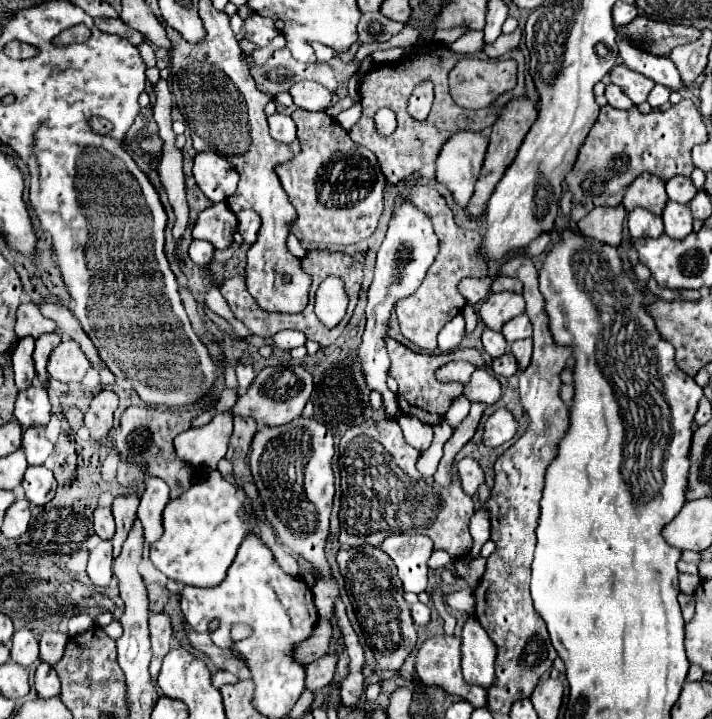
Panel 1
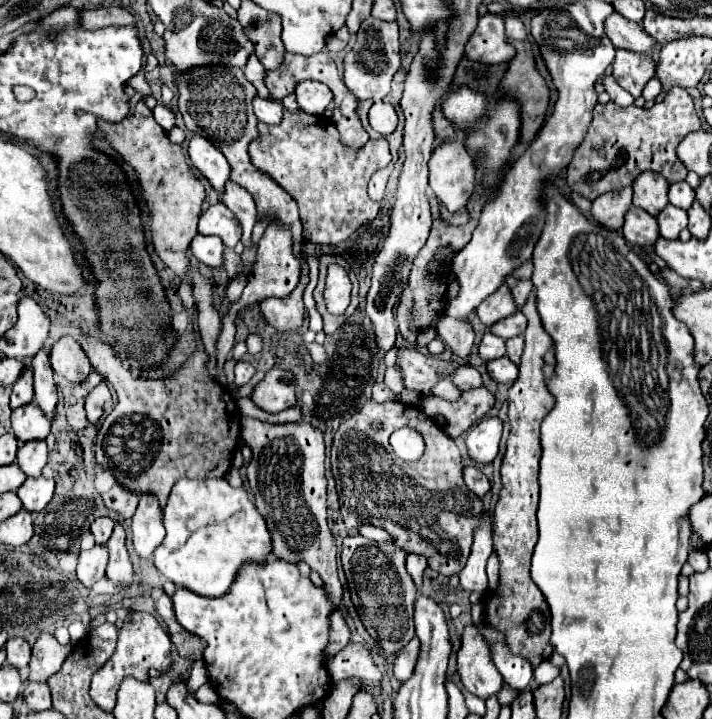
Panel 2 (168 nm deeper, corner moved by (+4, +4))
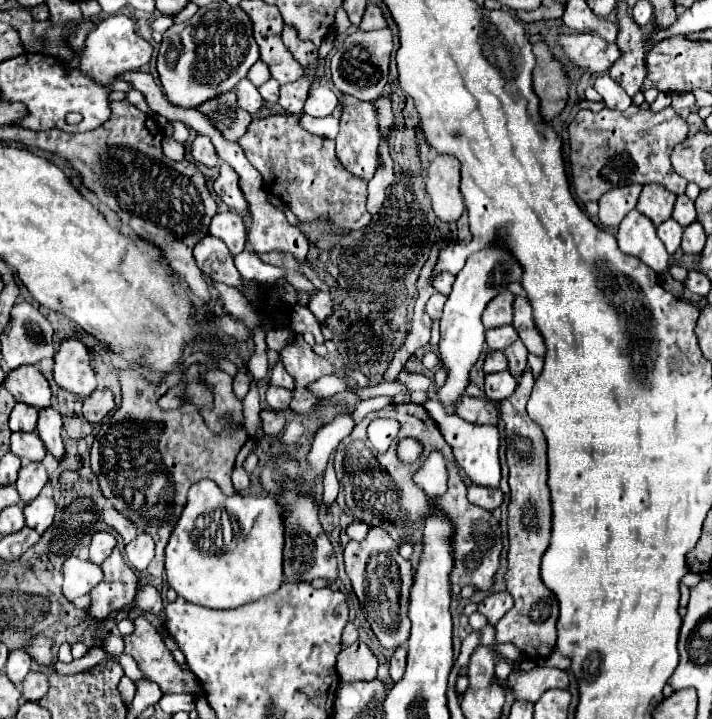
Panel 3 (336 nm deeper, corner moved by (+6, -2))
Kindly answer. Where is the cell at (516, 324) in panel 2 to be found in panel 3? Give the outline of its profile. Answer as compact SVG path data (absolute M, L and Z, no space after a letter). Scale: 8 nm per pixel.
M500 326L500 328L486 330L486 346L490 350L504 350L516 340L518 340L518 332L512 326Z

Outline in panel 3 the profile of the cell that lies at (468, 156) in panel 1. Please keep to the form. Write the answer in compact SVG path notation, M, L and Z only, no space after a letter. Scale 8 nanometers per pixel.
M438 154L428 168L426 192L432 198L432 208L442 222L456 222L464 212L460 192L460 162L454 156Z

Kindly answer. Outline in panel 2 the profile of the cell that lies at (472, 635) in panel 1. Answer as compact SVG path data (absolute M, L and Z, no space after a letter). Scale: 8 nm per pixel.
M468 626L462 634L462 646L458 650L458 674L462 684L474 696L486 700L502 690L502 676L496 670L486 640L476 626Z

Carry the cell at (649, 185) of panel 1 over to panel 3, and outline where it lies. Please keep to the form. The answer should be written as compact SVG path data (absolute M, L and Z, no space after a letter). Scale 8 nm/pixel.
M660 184L642 186L642 194L638 198L636 210L652 220L654 226L660 226L664 220L672 216L672 208L676 202L676 194L660 188Z

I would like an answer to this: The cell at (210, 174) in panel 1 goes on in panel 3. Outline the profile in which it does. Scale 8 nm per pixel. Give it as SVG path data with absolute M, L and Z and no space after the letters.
M196 136L190 146L190 152L192 152L194 160L206 168L216 168L220 164L220 158L214 150L214 144L210 142L208 136Z

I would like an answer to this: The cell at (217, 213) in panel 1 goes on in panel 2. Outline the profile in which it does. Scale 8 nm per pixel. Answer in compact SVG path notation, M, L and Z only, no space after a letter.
M218 202L202 214L202 218L198 222L198 232L220 236L224 246L234 248L240 242L242 226L236 220L236 216L226 208L226 204Z

